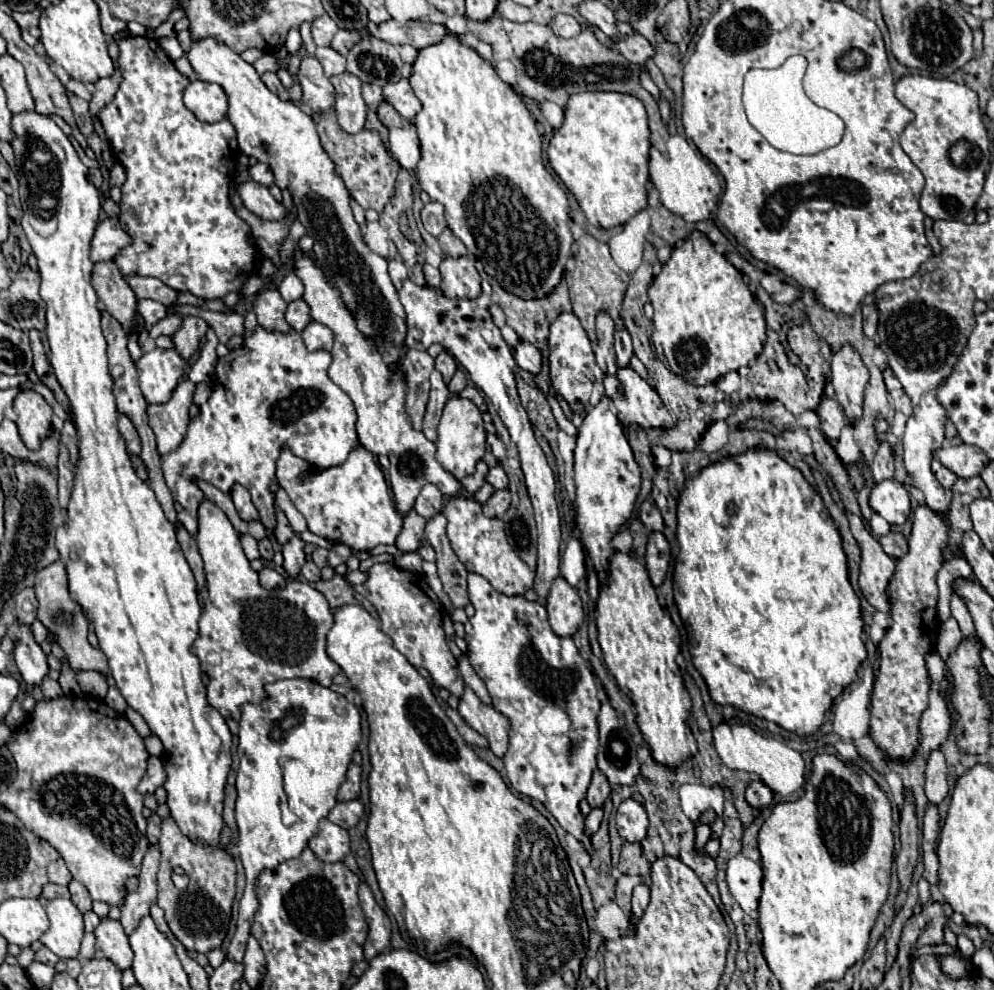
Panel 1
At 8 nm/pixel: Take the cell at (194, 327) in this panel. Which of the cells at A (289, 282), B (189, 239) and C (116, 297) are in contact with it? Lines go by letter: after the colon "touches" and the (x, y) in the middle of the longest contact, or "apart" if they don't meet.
A: apart
B: apart
C: apart

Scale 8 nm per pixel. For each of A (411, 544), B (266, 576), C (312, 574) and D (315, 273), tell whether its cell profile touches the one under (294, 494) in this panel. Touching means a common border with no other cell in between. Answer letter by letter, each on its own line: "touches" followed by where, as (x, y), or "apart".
A: touches (398, 533)
B: apart
C: apart
D: touches (391, 496)

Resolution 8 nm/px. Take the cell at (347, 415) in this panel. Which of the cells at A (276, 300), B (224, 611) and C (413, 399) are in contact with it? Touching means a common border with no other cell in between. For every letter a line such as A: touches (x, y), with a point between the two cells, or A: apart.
A: touches (273, 331)
B: touches (198, 507)
C: apart

